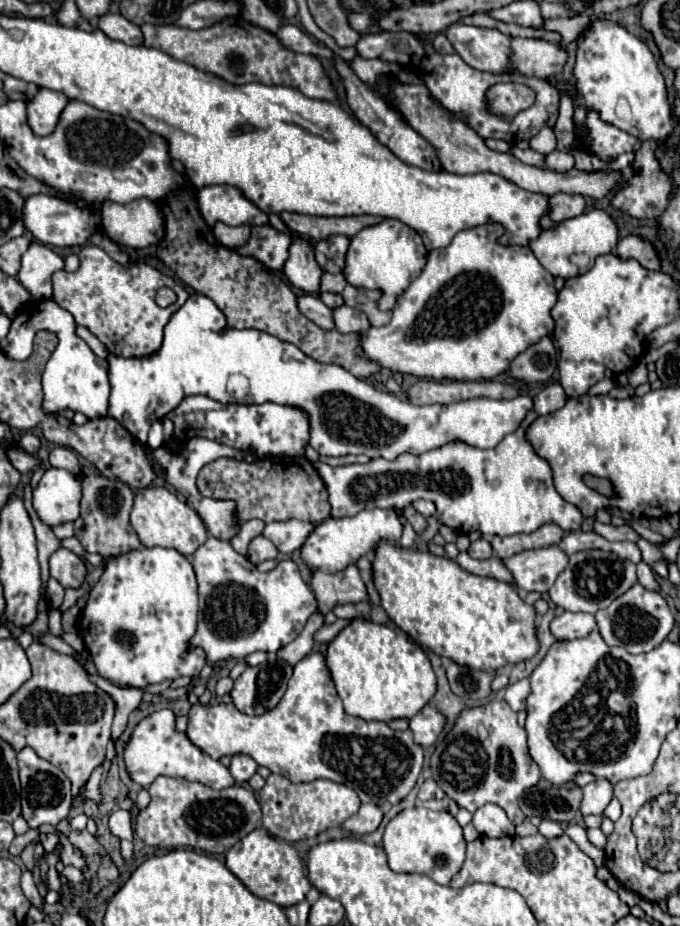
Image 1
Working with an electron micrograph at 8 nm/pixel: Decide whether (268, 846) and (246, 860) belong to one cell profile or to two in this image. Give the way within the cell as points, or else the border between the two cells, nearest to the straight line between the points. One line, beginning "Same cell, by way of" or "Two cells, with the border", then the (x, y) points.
Same cell, by way of (253, 855)

